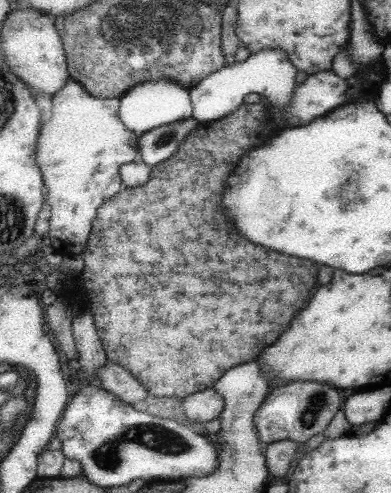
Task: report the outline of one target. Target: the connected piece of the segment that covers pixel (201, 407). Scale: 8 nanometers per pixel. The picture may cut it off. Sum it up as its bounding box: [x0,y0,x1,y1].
[181,388,224,423]

